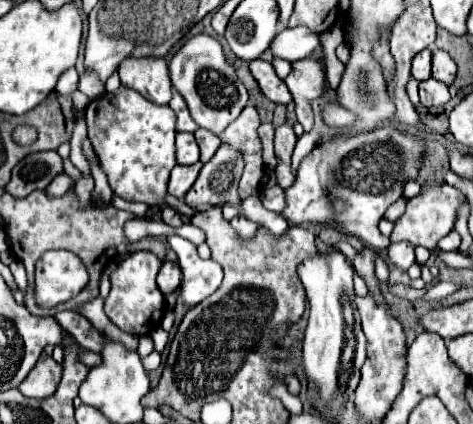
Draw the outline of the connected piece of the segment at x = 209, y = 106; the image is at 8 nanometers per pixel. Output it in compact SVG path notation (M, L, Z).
M198 34L194 38L190 38L174 54L168 70L170 70L172 86L184 96L194 122L200 128L214 132L216 136L220 136L224 132L224 128L234 118L238 118L238 114L248 104L248 92L246 92L244 84L236 78L234 68L226 62L222 46L216 38L210 38L206 34Z

